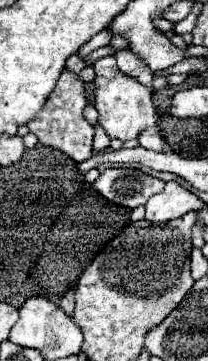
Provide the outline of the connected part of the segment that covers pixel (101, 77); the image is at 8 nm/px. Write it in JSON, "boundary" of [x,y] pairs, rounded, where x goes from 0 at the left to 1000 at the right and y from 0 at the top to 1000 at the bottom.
{"boundary":[[[543,152],[466,163],[447,186],[466,202],[466,216],[447,224],[457,235],[447,294],[476,307],[476,341],[505,352],[524,380],[611,391],[649,385],[678,363],[716,352],[755,352],[764,319],[726,285],[726,252],[688,241],[659,219],[591,205],[563,186]]]}

